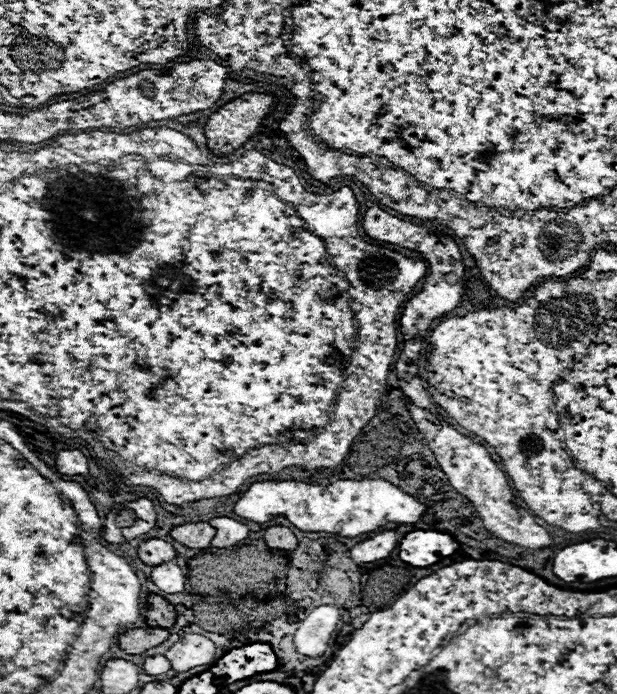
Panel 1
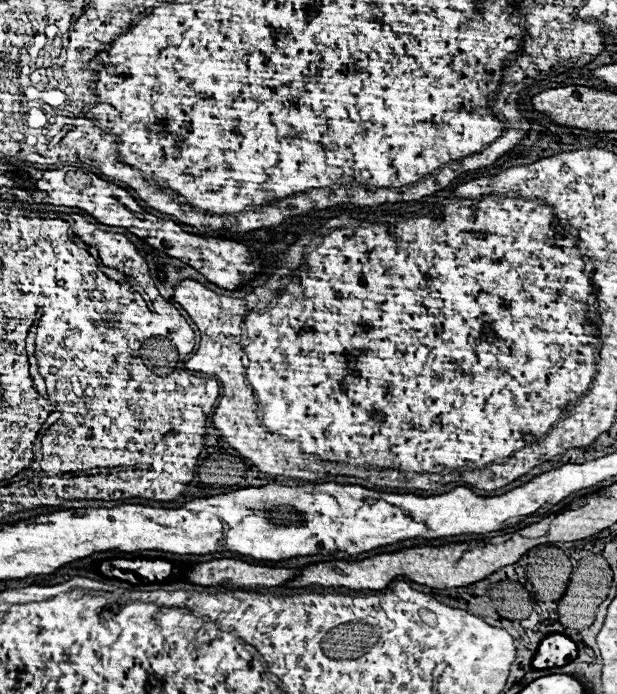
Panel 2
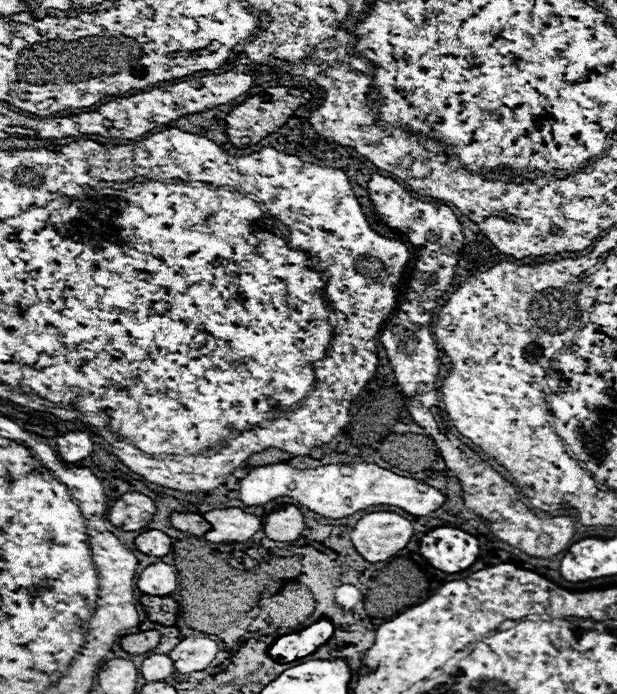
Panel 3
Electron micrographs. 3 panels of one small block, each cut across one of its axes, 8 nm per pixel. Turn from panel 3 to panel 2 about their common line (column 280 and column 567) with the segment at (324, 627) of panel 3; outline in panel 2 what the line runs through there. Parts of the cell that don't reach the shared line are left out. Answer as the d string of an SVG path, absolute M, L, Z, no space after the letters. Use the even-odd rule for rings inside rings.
M550 634L542 640L536 656L532 658L532 668L544 670L554 666L564 666L578 656L578 646L566 634Z

